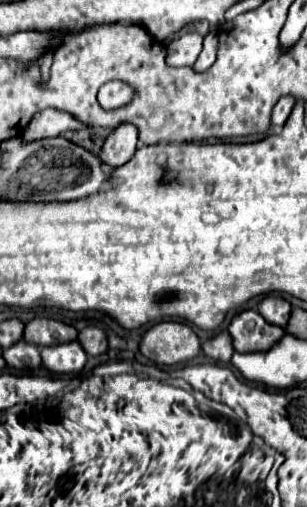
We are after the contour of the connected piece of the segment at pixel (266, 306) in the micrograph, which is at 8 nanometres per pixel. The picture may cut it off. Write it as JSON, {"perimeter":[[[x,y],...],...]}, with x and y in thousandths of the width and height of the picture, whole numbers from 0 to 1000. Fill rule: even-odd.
{"perimeter":[[[863,586],[850,598],[844,598],[844,617],[883,637],[883,641],[902,641],[902,645],[935,645],[935,633],[941,633],[941,617],[948,617],[948,602],[915,590],[915,586]]]}

